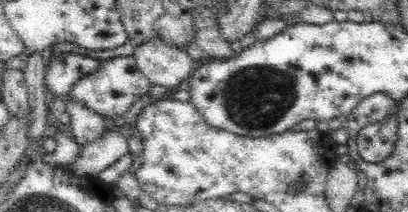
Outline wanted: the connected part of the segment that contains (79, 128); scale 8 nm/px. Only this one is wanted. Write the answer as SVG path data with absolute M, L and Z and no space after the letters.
M64 96L61 99L68 105L68 111L71 115L72 138L80 146L88 145L98 141L98 137L106 131L104 118L97 113L92 113L84 108L82 104L76 104Z

